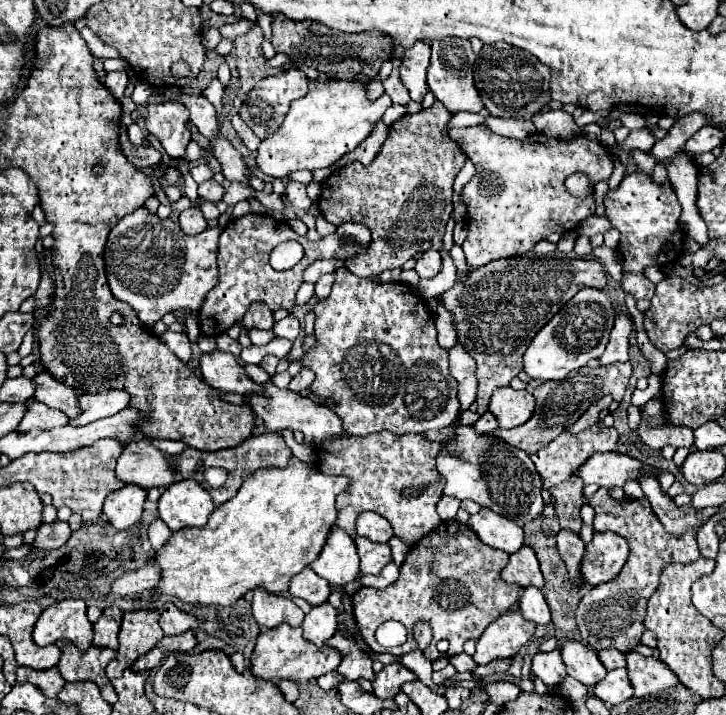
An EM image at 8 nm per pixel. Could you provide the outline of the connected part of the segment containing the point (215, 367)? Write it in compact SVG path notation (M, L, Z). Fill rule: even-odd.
M215 348L213 352L203 352L199 364L203 380L217 390L235 392L243 396L251 392L261 392L261 386L255 384L249 376L245 376L243 368L231 352L219 348Z

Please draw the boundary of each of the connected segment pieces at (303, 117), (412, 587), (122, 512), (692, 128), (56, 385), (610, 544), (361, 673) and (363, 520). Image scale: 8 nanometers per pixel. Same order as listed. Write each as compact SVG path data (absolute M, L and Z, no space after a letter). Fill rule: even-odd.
M309 80L307 96L295 100L281 124L281 128L265 138L257 150L257 166L263 174L273 178L285 178L295 170L319 170L337 162L343 154L355 150L383 118L391 106L387 94L377 100L369 100L367 86L359 80L337 80L327 82Z
M455 520L443 522L437 530L427 534L419 544L415 544L403 566L397 582L383 590L361 588L353 594L353 614L359 630L363 632L369 648L373 652L389 652L393 656L403 656L417 650L419 644L413 636L415 622L423 620L433 630L431 644L423 650L425 658L437 660L441 656L455 656L463 652L465 640L479 640L483 630L503 612L507 612L515 600L519 600L519 586L507 584L499 572L507 564L509 554L491 548L475 536L465 524ZM389 620L397 620L407 628L407 642L397 648L385 648L375 640L375 630ZM439 640L449 640L449 650L441 654L437 650Z
M125 484L125 488L115 490L107 496L107 500L103 504L103 516L117 530L127 530L129 526L133 526L135 522L141 520L145 498L147 498L147 490Z
M689 114L687 118L681 118L679 122L673 124L673 128L667 132L665 138L657 140L655 146L651 148L651 154L657 160L667 160L673 158L677 152L681 152L685 148L685 142L701 128L707 126L705 118L701 118L701 114Z
M41 372L33 378L35 382L35 400L65 412L69 418L79 416L79 394L75 388L55 380L49 372Z
M595 532L591 544L587 544L581 562L585 580L591 586L613 580L621 572L627 556L629 556L627 540L615 536L613 532L601 532L601 534Z
M343 628L337 630L337 634L327 640L327 646L339 650L343 654L343 660L337 668L339 674L343 674L347 680L359 680L359 678L365 678L365 680L373 680L375 678L375 672L373 672L373 662L371 658L359 648L359 644L345 636Z
M361 512L361 516L357 518L357 536L365 536L375 542L389 542L393 528L383 516L375 512Z

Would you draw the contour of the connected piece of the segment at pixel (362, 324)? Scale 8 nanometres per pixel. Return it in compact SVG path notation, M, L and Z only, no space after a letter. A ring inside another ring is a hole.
M339 268L335 272L335 284L331 288L331 294L317 302L313 312L315 312L315 344L309 348L309 352L302 358L296 361L300 361L307 368L311 368L315 372L315 380L313 384L309 386L311 394L319 398L319 402L331 406L331 410L335 414L339 414L339 418L343 420L343 426L353 434L353 436L367 436L367 434L373 434L373 432L383 432L383 430L389 430L389 432L395 432L395 434L409 434L409 432L425 432L425 430L439 430L443 426L451 426L455 422L455 418L459 416L459 400L457 400L457 384L455 384L455 378L449 374L449 362L447 362L447 350L441 348L437 344L437 332L435 332L435 324L433 324L433 318L431 318L431 312L425 308L423 314L417 310L417 302L419 298L411 292L409 286L401 284L401 282L379 282L377 276L371 276L371 278L359 278L355 276L353 272L349 272L347 268Z

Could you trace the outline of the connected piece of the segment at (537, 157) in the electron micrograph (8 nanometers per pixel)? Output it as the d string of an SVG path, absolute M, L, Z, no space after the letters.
M487 126L453 128L451 138L461 142L461 150L475 164L477 172L463 188L467 200L469 236L463 242L465 260L471 268L481 268L493 260L525 254L539 240L553 232L569 232L579 226L581 220L595 214L593 198L571 196L563 182L569 174L585 172L591 182L607 180L613 172L613 158L607 150L585 136L571 140L557 140L535 132L525 140L493 134Z

